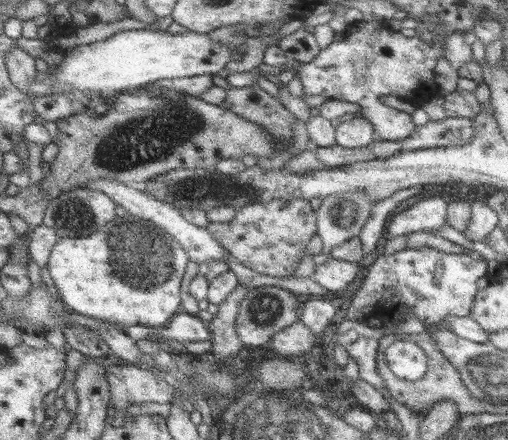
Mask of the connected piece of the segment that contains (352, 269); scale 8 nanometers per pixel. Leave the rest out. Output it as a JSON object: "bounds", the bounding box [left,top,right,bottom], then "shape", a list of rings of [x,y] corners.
{"bounds":[312,258,364,295],"shape":[[[331,258],[316,266],[312,279],[320,287],[328,290],[329,295],[345,295],[346,287],[354,282],[357,272],[364,271],[364,267],[357,263]]]}

